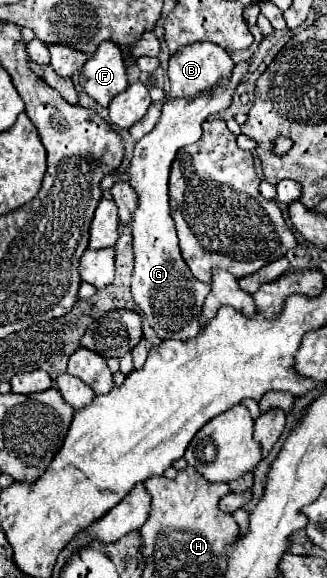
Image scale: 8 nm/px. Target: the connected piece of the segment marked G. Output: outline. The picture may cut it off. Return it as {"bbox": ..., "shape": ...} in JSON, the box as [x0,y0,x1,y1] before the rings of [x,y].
{"bbox":[129,61,249,339],"shape":[[[249,61],[237,63],[233,67],[231,77],[221,79],[217,87],[199,93],[191,101],[167,99],[159,123],[149,135],[145,135],[135,145],[135,151],[133,151],[133,159],[129,167],[129,177],[131,177],[129,183],[139,195],[139,207],[135,211],[135,219],[131,221],[133,251],[135,251],[135,271],[133,271],[131,293],[159,339],[195,337],[199,333],[199,307],[203,305],[203,299],[207,297],[207,291],[209,291],[209,285],[199,283],[191,275],[191,271],[187,271],[187,265],[183,263],[183,257],[177,245],[175,225],[169,215],[169,195],[167,195],[169,169],[181,147],[187,147],[201,139],[201,123],[209,115],[221,113],[231,105],[233,93],[241,83],[241,79],[245,77],[247,69],[249,69]]]}

